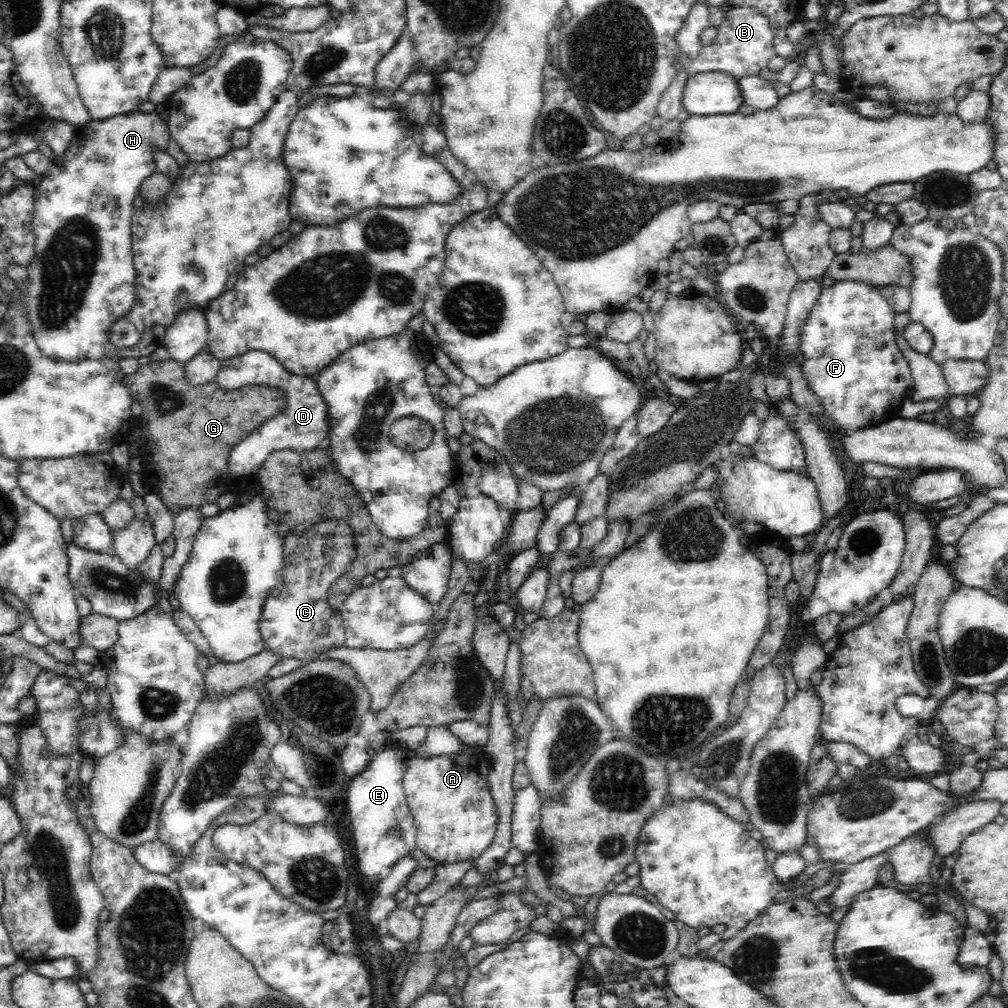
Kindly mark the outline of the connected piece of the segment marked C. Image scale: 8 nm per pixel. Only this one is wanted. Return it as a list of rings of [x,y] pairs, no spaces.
[[[328,519],[308,527],[304,534],[287,534],[284,538],[283,580],[271,590],[263,604],[260,618],[260,635],[263,636],[264,650],[278,653],[282,658],[300,658],[310,661],[330,649],[342,647],[345,633],[338,610],[333,610],[328,602],[328,589],[349,568],[355,556],[352,527],[342,519]]]

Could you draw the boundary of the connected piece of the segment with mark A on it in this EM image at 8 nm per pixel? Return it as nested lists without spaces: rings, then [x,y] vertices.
[[[466,750],[466,752],[456,752],[456,754],[438,755],[438,756],[414,756],[414,752],[408,758],[408,770],[403,778],[403,789],[405,790],[407,805],[409,806],[411,815],[413,816],[416,830],[417,830],[417,848],[422,850],[428,858],[437,860],[441,864],[458,864],[460,861],[474,861],[491,845],[498,832],[498,824],[500,822],[500,814],[494,793],[490,783],[490,772],[492,770],[492,763],[487,758],[484,750]]]

